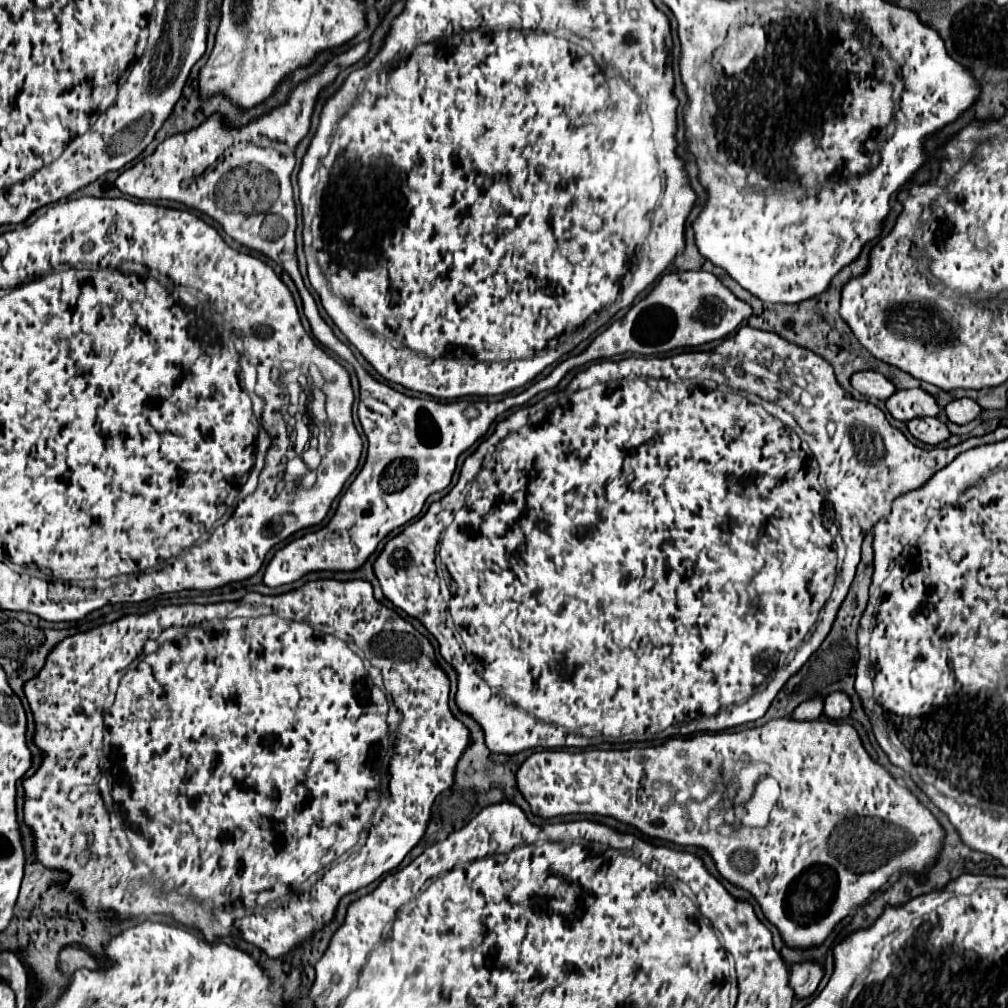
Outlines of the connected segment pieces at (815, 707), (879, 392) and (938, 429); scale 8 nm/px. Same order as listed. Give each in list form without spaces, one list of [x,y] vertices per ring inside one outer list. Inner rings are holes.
[[[812,698],[802,702],[794,712],[792,712],[792,720],[816,720],[822,714],[822,698]]]
[[[872,370],[856,372],[850,378],[850,384],[860,394],[872,396],[872,398],[878,398],[878,400],[886,400],[888,396],[892,396],[896,392],[894,384],[888,378],[884,378],[880,372],[872,372]]]
[[[914,418],[908,422],[908,430],[916,440],[926,444],[940,444],[950,436],[946,424],[938,418]]]

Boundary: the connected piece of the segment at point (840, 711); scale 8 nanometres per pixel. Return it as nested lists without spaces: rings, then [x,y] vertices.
[[[834,692],[824,698],[824,714],[832,720],[848,716],[852,710],[852,702],[844,692]]]

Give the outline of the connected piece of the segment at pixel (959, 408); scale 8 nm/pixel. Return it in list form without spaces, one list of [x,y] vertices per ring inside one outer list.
[[[970,398],[952,400],[952,402],[944,408],[948,420],[954,422],[954,424],[968,424],[970,420],[974,420],[974,418],[980,414],[980,410],[982,410],[982,408],[980,408],[974,400],[970,400]]]

